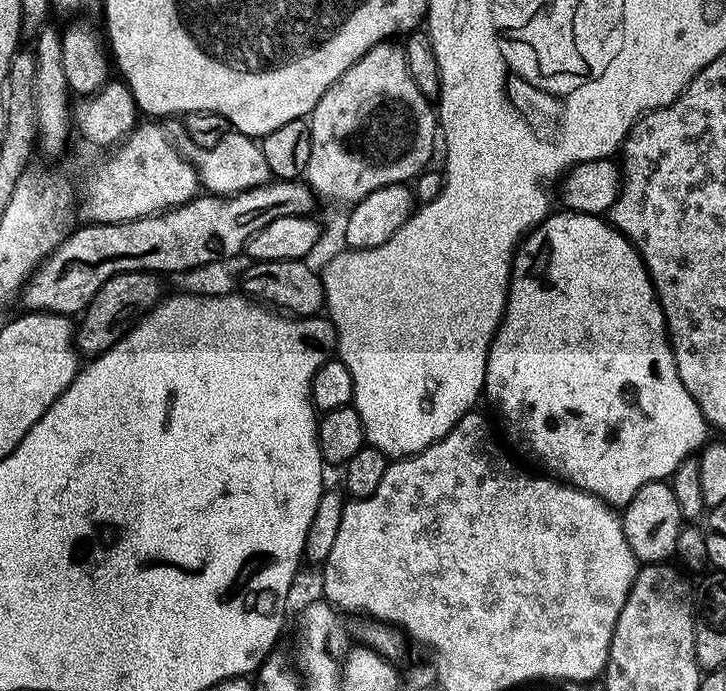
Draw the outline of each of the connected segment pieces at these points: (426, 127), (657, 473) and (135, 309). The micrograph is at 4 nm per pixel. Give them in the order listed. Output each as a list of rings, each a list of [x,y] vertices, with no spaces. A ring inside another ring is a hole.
[[[396,42],[376,44],[350,70],[346,70],[322,94],[316,109],[310,113],[312,145],[306,183],[317,197],[337,200],[353,206],[372,191],[387,184],[403,184],[420,176],[433,162],[432,151],[438,148],[438,112],[414,86],[403,47]]]
[[[559,211],[545,216],[541,224],[527,233],[512,258],[508,301],[504,307],[504,316],[496,327],[496,336],[488,348],[483,395],[496,403],[501,418],[508,423],[509,428],[528,442],[529,448],[544,467],[541,469],[547,470],[555,479],[571,484],[573,488],[591,492],[609,506],[623,506],[630,502],[630,498],[634,498],[634,494],[638,494],[638,490],[642,490],[646,482],[667,481],[683,460],[699,453],[709,439],[710,425],[702,410],[698,410],[698,402],[690,398],[690,390],[682,386],[682,378],[678,378],[678,366],[668,340],[668,327],[664,325],[664,311],[636,247],[607,219],[587,216],[581,212]]]
[[[119,272],[94,294],[74,328],[75,351],[84,358],[101,356],[119,342],[130,325],[151,312],[165,295],[161,277],[155,272]]]

